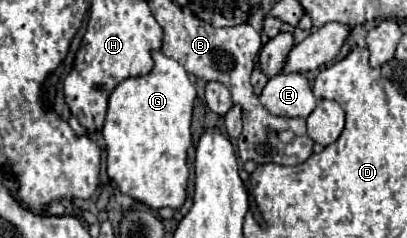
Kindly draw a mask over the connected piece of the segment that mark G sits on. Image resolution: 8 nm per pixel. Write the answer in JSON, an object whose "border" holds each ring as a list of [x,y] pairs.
{"border":[[[159,50],[151,52],[155,62],[153,70],[147,76],[127,78],[113,90],[109,98],[107,118],[103,126],[103,138],[107,144],[107,176],[115,180],[123,194],[145,202],[147,206],[159,208],[175,208],[179,210],[187,198],[187,148],[191,144],[191,112],[195,104],[195,86],[189,80],[187,70],[173,58],[163,56]]]}

